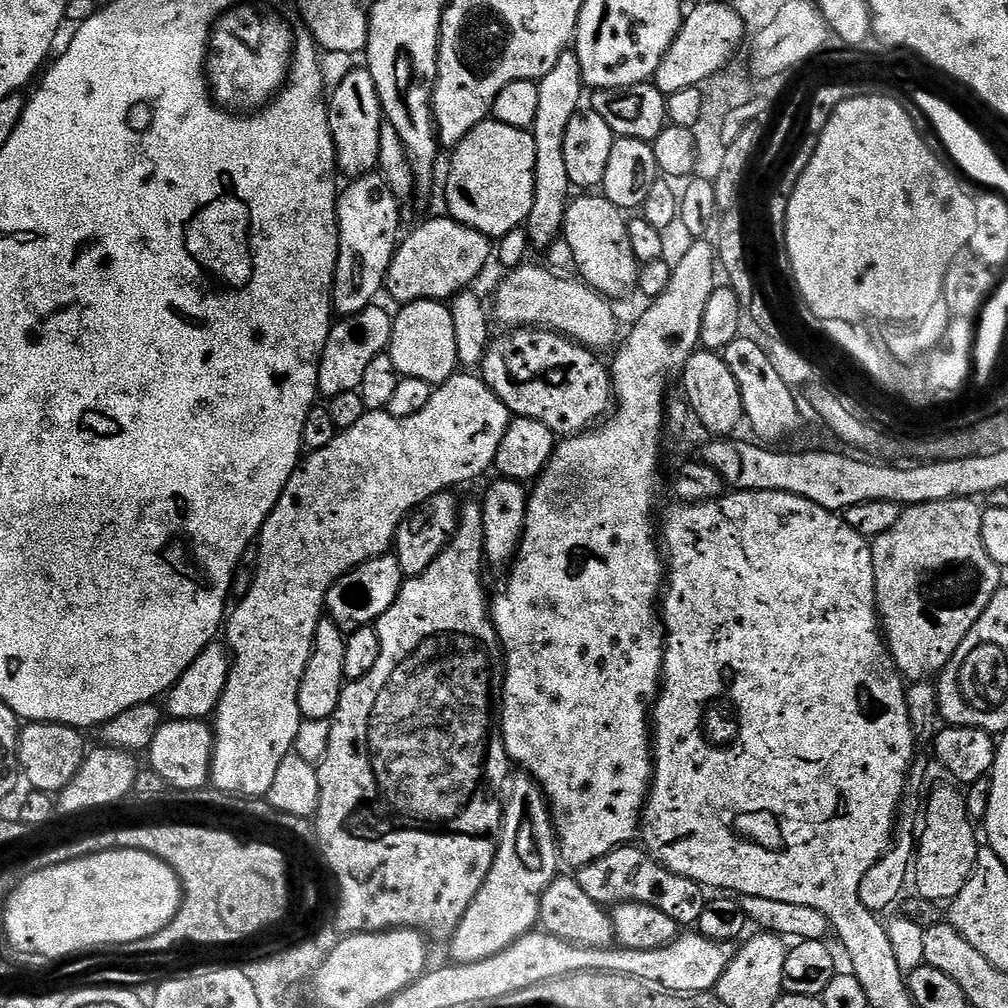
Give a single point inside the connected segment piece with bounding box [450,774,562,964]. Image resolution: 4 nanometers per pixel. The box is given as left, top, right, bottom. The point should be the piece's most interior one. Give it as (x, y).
(527, 859)

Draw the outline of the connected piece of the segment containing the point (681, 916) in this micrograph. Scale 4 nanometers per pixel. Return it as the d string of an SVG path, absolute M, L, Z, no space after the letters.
M640 846L615 848L610 854L579 868L575 877L578 886L582 886L582 891L594 898L596 904L611 906L622 902L642 902L662 910L662 914L674 918L674 922L681 926L699 925L706 903L703 884L682 878L682 874L674 874L674 870L666 870L666 866L658 863Z

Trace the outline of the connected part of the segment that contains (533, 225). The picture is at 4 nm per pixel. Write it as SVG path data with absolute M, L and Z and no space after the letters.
M575 51L564 52L558 58L554 69L538 82L538 86L537 117L530 129L535 139L534 205L525 220L524 229L528 234L529 243L535 249L538 247L540 250L546 250L563 231L565 210L572 194L566 158L563 157L563 143L566 126L575 112L579 111L584 94L581 66Z

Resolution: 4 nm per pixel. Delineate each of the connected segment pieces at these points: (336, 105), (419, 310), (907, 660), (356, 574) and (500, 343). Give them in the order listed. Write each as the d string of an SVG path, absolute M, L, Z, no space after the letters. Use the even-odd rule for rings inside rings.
M360 66L353 72L348 72L340 80L336 89L331 89L328 101L328 131L332 135L334 150L336 151L336 167L341 177L348 176L349 181L357 180L363 176L373 175L379 169L378 142L381 130L385 128L384 111L380 108L378 86L374 86L374 78L370 78L367 67Z
M419 300L403 305L399 311L392 317L392 337L387 353L401 377L422 378L422 382L439 386L457 375L458 347L449 305L439 300Z
M975 499L947 500L905 507L898 522L871 541L876 611L888 651L905 681L928 682L939 677L1002 586L1001 565L995 564L982 546L982 508L976 504Z
M395 555L375 556L365 564L349 570L342 578L338 578L334 582L334 586L328 588L327 615L345 634L375 625L380 616L386 614L386 610L390 610L390 606L394 606L405 579L402 574L402 566L398 566Z
M517 328L503 334L485 350L478 372L513 417L534 418L557 437L567 438L588 431L613 411L612 378L593 349L542 328Z

